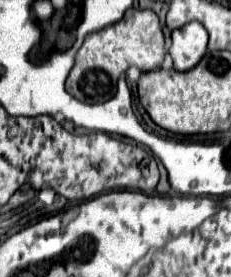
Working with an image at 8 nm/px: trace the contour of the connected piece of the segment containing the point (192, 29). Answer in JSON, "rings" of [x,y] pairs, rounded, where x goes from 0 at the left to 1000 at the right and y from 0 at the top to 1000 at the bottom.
{"rings":[[[818,79],[792,101],[749,108],[732,195],[749,202],[758,253],[827,253],[887,195],[896,116],[879,87]]]}

